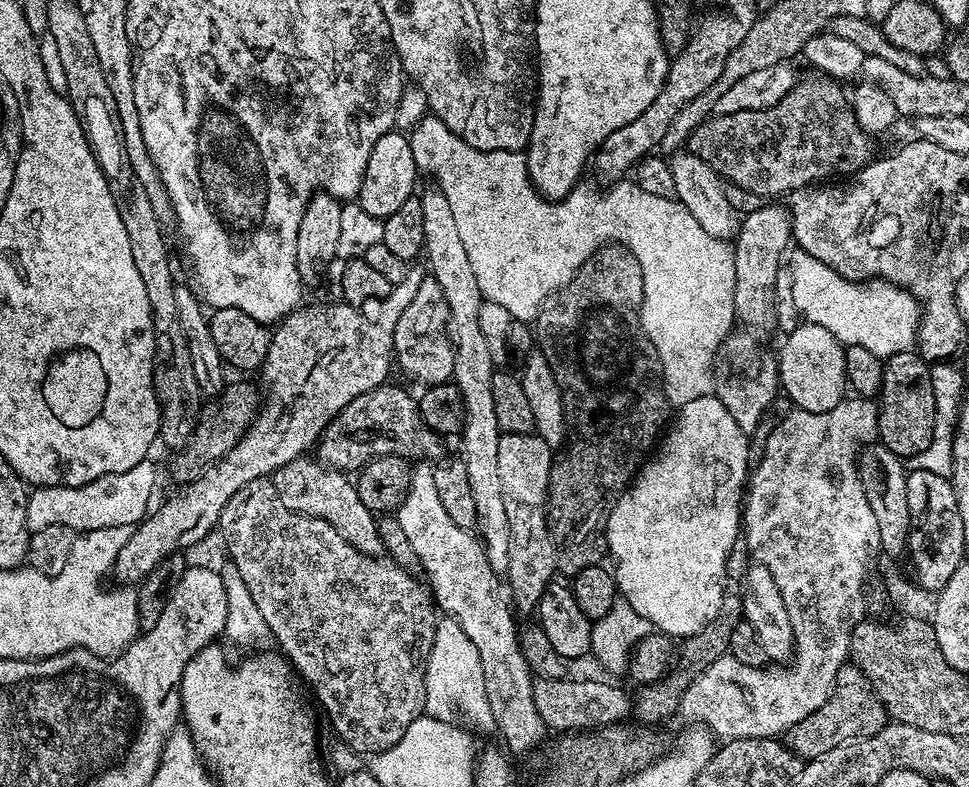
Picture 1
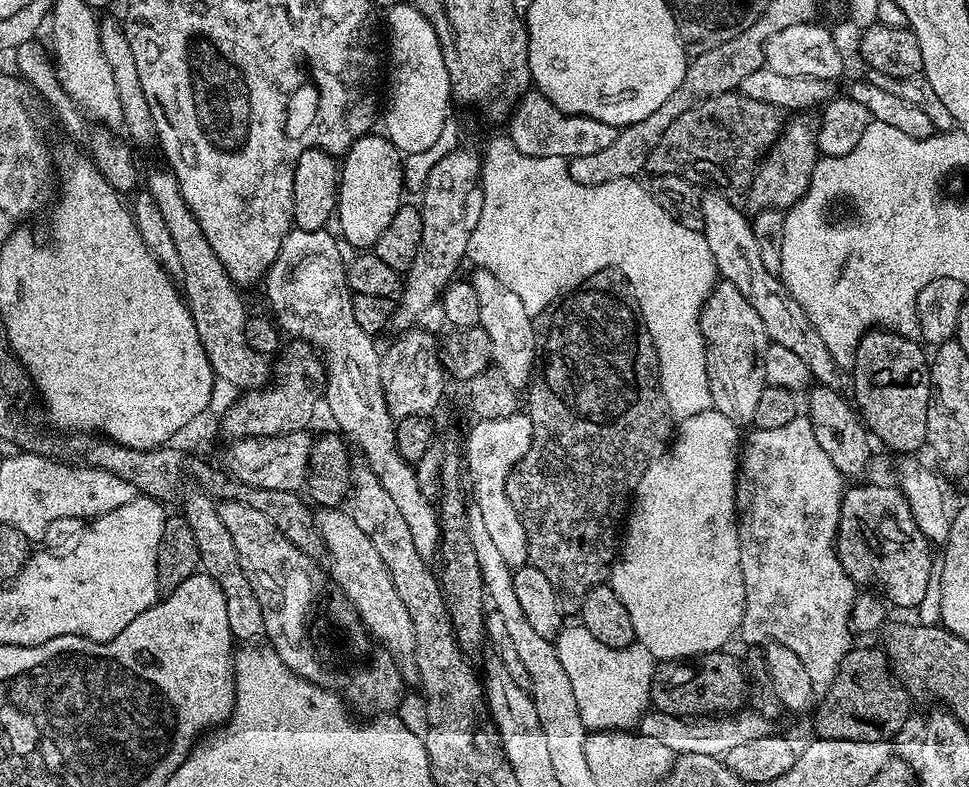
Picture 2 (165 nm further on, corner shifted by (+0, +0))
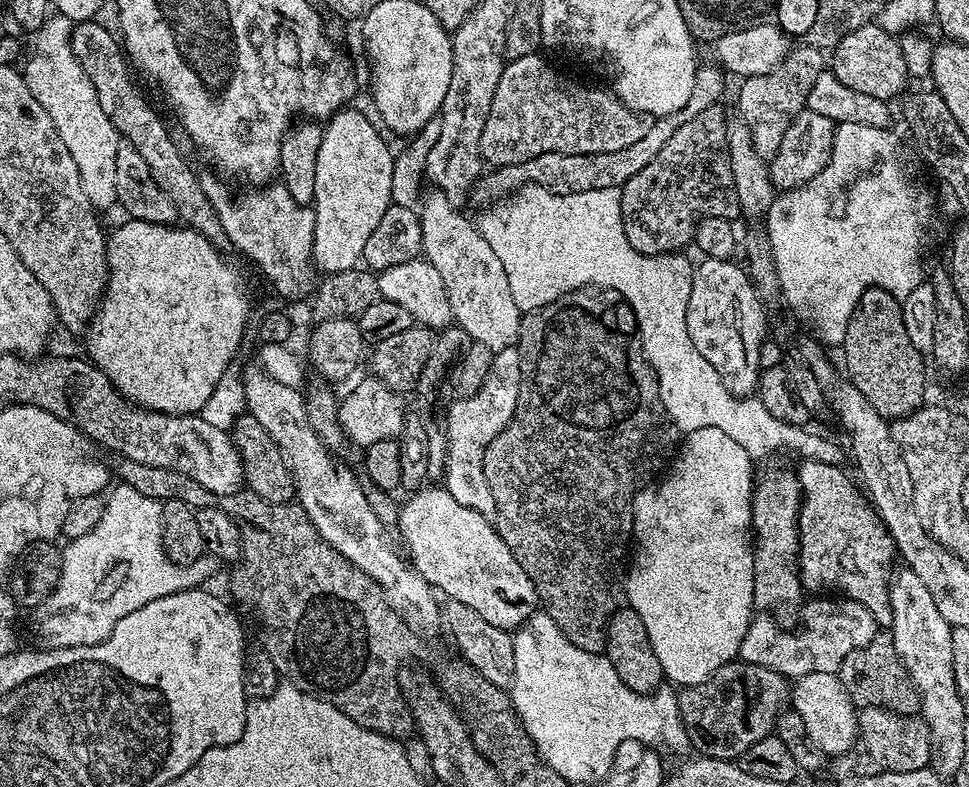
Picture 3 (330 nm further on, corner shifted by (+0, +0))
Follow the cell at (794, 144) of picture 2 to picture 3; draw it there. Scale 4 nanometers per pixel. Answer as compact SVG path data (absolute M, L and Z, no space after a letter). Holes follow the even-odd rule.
M812 46L793 47L782 63L766 74L745 77L739 84L739 119L749 126L754 149L764 161L778 152L790 122L805 109L815 79L826 68L826 58Z

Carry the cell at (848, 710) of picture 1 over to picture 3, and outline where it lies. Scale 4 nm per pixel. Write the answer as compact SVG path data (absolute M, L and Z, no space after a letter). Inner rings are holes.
M877 631L876 637L858 650L850 650L842 662L840 681L846 686L853 704L865 708L885 708L899 716L914 716L920 710L920 695L906 670L891 635L887 631Z

